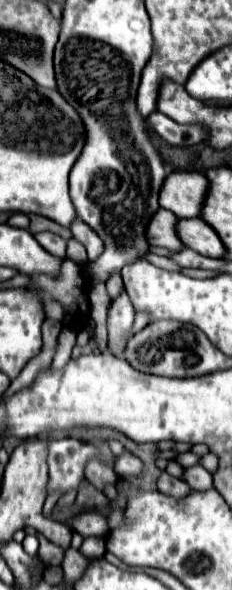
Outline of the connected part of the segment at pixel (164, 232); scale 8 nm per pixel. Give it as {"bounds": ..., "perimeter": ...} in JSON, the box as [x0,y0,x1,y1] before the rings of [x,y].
{"bounds":[148,209,184,251],"perimeter":[[[160,209],[148,225],[148,243],[154,247],[166,247],[170,251],[182,251],[184,243],[178,237],[176,223],[178,217],[172,215],[172,211]]]}

